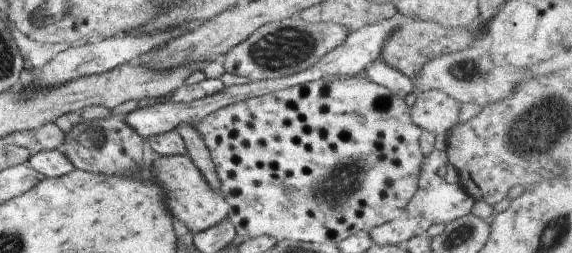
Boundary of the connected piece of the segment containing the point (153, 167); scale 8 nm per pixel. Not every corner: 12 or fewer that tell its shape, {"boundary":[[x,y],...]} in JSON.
{"boundary":[[186,154],[148,165],[166,208],[192,234],[225,220],[228,206]]}

